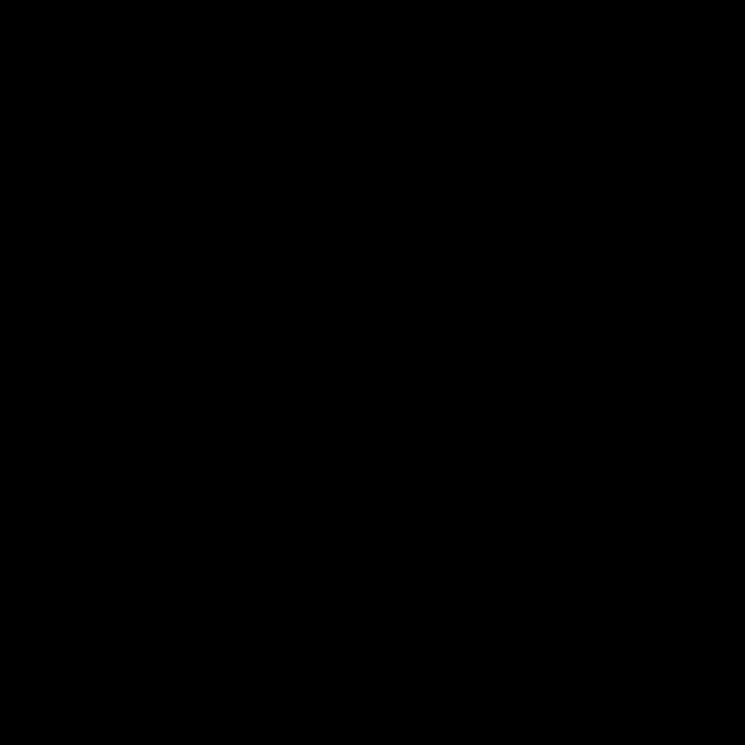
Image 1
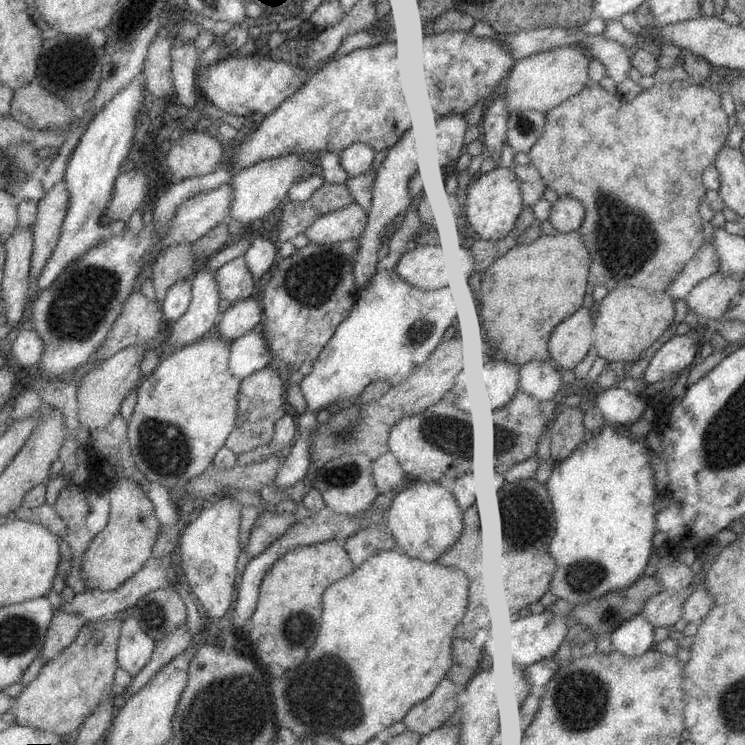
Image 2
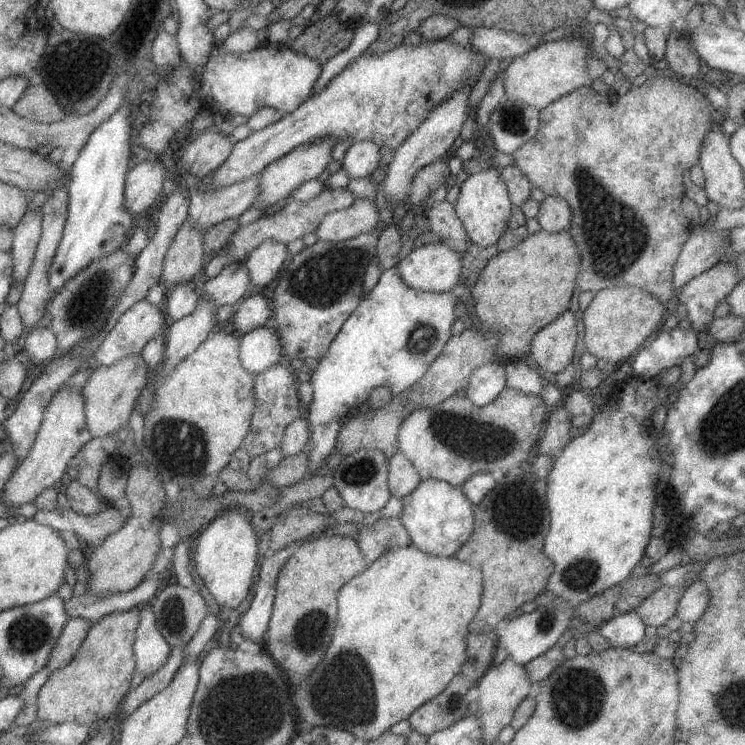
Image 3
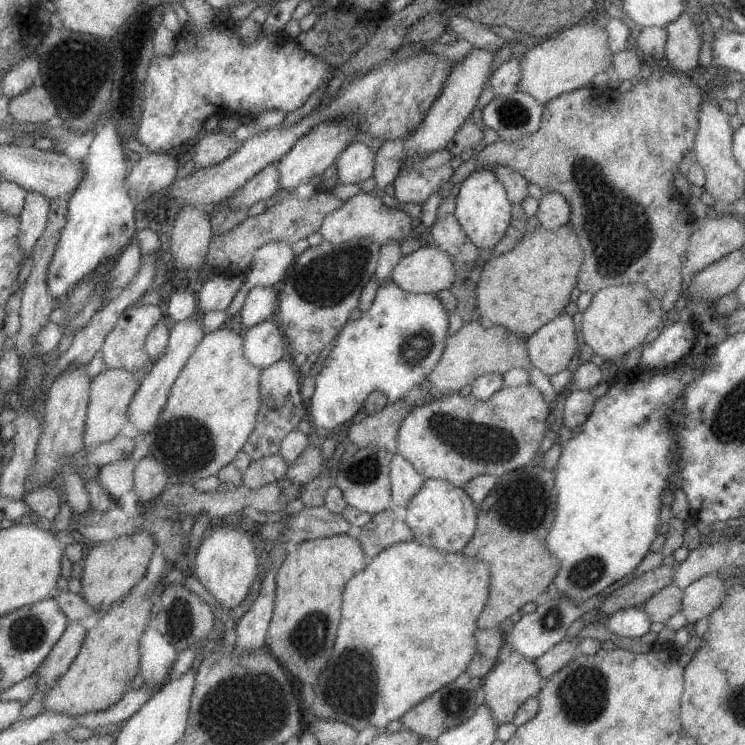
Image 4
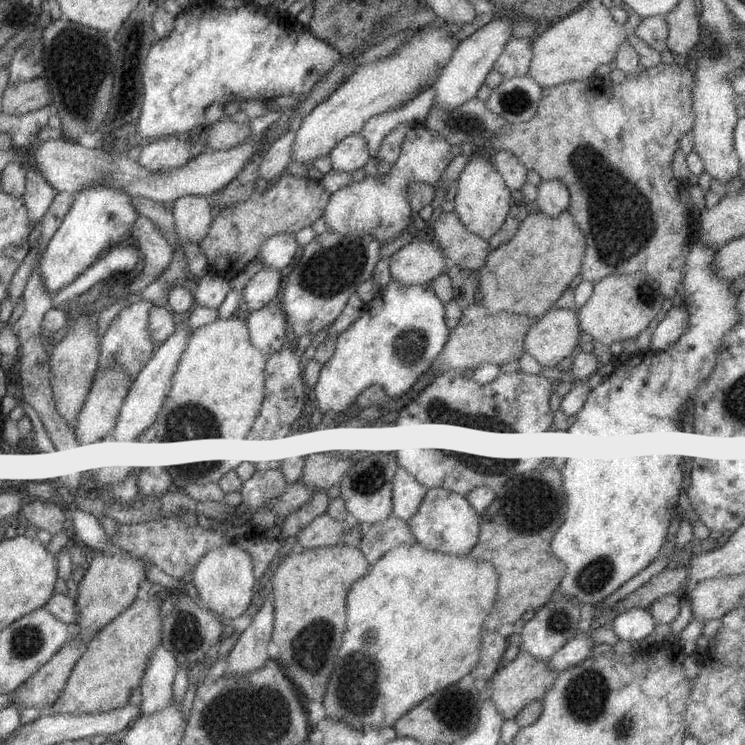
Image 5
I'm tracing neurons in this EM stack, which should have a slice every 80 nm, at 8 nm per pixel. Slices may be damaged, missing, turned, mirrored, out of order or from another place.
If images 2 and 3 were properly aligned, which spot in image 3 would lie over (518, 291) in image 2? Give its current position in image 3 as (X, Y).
(509, 292)

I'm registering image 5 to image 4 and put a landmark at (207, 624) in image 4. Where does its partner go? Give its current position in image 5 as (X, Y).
(207, 634)

